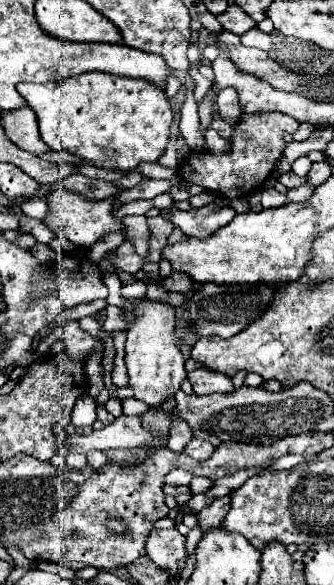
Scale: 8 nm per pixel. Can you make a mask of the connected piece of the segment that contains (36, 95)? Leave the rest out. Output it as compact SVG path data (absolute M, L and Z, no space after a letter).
M89 72L61 82L19 84L17 92L37 114L39 132L51 150L63 150L97 168L131 172L141 162L157 162L173 122L163 88L141 78Z

